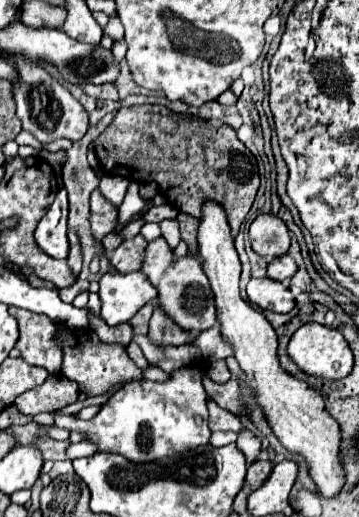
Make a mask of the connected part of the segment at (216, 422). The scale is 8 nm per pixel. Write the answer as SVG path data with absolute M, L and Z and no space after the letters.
M208 400L208 412L210 412L210 428L212 430L234 430L240 432L244 426L240 420L228 412L226 408L220 408L214 400Z

